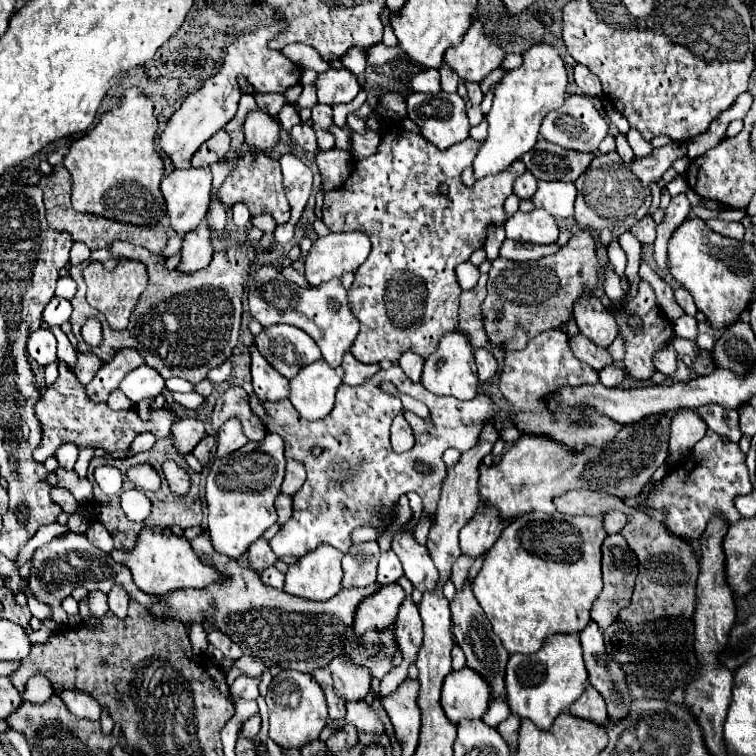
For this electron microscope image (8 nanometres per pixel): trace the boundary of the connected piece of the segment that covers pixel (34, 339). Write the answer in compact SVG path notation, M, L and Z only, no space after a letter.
M48 330L30 332L26 350L32 360L36 360L40 366L46 366L56 360L56 338Z

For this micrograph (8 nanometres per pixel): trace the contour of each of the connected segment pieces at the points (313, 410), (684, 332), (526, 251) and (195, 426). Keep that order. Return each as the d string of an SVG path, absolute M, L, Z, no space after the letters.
M318 360L290 380L290 402L306 420L320 420L334 408L334 394L342 384L344 370Z
M686 314L674 322L674 330L682 338L688 338L688 340L694 340L694 342L698 338L698 322L696 322L696 318L690 318Z
M504 240L502 248L500 248L500 256L508 258L508 260L516 260L516 262L526 262L526 260L538 260L542 256L554 254L558 252L560 246L558 244L548 244L548 246L536 246L536 244L518 244L514 240Z
M184 418L184 420L176 420L174 428L172 428L172 442L178 454L188 454L194 450L194 446L206 436L204 424L196 418Z

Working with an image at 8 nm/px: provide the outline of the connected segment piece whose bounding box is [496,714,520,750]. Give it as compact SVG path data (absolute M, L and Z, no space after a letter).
M510 714L510 718L504 720L502 724L498 724L496 728L498 728L498 732L504 736L504 740L508 742L508 746L514 750L514 748L518 746L518 728L520 728L518 716Z

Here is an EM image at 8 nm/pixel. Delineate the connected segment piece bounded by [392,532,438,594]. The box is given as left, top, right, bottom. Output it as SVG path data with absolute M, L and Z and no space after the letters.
M398 532L392 540L392 550L404 566L404 576L414 584L416 590L432 592L438 582L438 570L424 546L414 540L412 532Z

